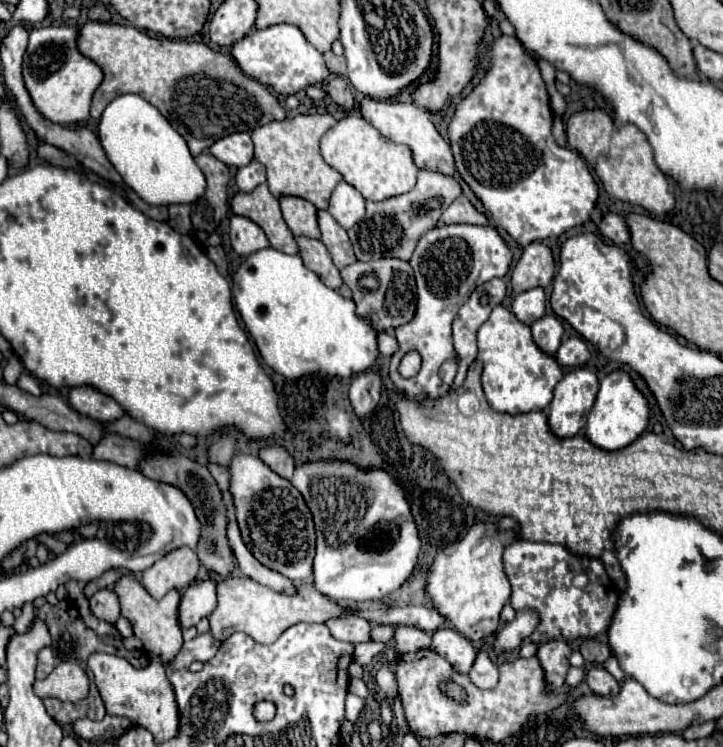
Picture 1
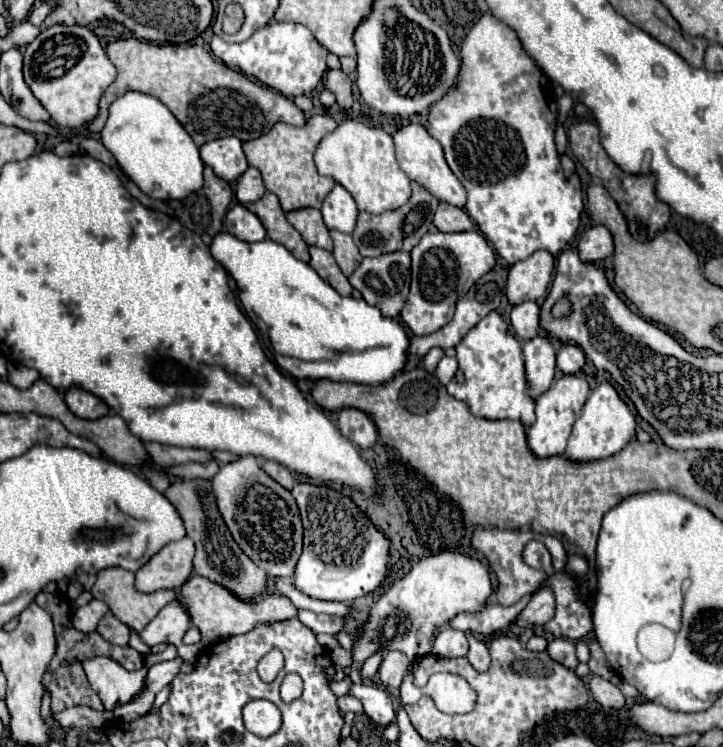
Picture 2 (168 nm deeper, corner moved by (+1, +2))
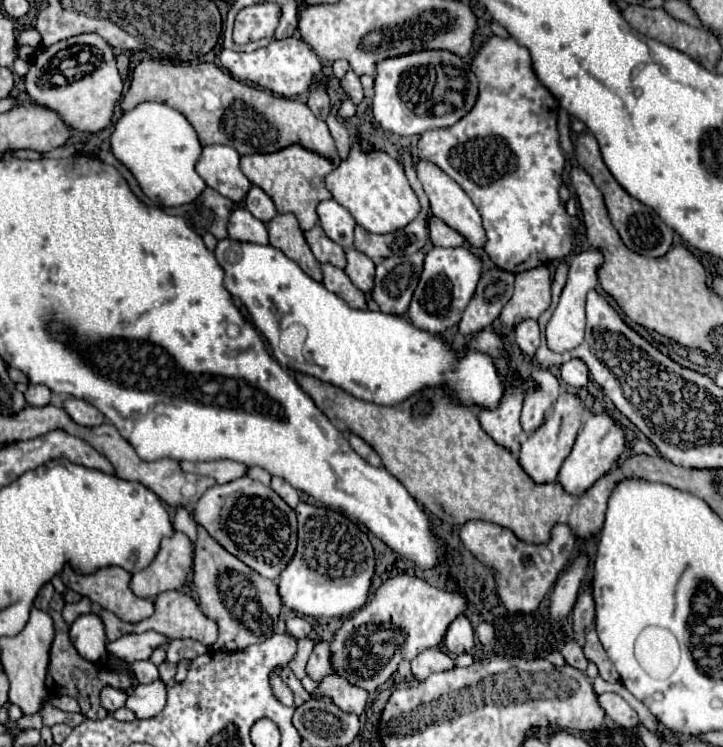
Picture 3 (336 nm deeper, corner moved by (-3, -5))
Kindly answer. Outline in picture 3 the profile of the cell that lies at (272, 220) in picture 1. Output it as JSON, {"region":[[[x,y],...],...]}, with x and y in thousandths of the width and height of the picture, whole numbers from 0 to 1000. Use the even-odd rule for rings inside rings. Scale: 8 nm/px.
{"region":[[[394,285],[394,288],[383,288],[378,296],[369,299],[372,307],[372,328],[391,336],[402,349],[408,349],[430,373],[436,376],[447,376],[447,365],[444,365],[444,355],[438,352],[438,347],[433,344],[419,309],[408,293],[408,288]]]}

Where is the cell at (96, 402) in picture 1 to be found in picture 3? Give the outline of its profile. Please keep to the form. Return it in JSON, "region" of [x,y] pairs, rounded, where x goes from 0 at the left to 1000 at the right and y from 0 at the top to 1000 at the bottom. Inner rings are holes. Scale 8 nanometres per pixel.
{"region":[[[90,534],[87,539],[87,548],[93,550],[93,556],[109,566],[109,569],[120,569],[120,572],[129,572],[129,569],[140,569],[145,564],[142,553],[137,548],[131,548],[126,539],[120,537],[112,537],[112,534]]]}

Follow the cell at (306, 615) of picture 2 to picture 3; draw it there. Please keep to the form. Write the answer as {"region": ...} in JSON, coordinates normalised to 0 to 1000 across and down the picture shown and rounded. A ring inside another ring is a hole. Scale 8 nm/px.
{"region":[[[405,826],[405,829],[397,829],[394,845],[408,855],[422,855],[430,847],[430,837],[419,826]]]}

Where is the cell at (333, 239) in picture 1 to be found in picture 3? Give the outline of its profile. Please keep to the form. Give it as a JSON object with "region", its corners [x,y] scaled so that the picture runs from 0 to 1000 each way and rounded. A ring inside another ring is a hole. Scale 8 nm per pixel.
{"region":[[[480,333],[477,365],[494,387],[499,387],[502,392],[513,390],[516,373],[519,373],[519,352],[508,347],[508,341],[497,339],[494,333]]]}

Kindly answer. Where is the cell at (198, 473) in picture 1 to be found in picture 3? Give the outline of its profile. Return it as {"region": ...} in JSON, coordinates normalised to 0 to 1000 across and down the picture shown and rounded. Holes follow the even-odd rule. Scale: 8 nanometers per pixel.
{"region":[[[272,705],[272,735],[270,735],[270,794],[278,818],[303,837],[303,858],[297,871],[333,871],[336,866],[364,861],[380,847],[389,799],[383,780],[361,772],[355,764],[333,754],[325,743],[314,740],[297,722],[286,716],[281,705]]]}

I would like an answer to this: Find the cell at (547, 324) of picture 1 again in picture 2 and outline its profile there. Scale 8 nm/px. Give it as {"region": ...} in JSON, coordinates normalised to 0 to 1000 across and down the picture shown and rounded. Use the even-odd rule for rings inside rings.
{"region":[[[746,447],[734,455],[726,455],[723,477],[726,477],[729,511],[732,511],[734,527],[743,533],[765,511],[765,503],[768,503],[768,463],[757,450]]]}

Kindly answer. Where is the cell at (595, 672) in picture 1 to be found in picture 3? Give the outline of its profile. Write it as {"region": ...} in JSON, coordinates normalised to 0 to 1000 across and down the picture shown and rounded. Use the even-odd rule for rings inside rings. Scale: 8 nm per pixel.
{"region":[[[834,928],[828,930],[828,941],[837,949],[840,960],[845,965],[851,965],[851,971],[862,973],[862,976],[876,976],[884,971],[884,960],[881,954],[873,949],[873,944],[859,936],[853,928]]]}

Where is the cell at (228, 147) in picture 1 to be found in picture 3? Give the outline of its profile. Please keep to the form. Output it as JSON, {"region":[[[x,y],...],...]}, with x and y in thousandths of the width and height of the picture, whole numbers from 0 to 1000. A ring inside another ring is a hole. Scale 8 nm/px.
{"region":[[[286,194],[272,218],[281,242],[308,264],[331,272],[347,253],[344,240],[331,226],[331,205],[314,194]]]}

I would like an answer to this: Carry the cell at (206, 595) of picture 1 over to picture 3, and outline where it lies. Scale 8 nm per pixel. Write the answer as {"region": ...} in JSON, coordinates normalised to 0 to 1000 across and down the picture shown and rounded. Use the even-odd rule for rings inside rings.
{"region":[[[201,845],[195,850],[181,847],[181,850],[170,850],[162,858],[154,858],[148,863],[148,874],[165,885],[173,888],[187,888],[195,882],[206,882],[206,877],[212,874],[212,869],[223,866],[231,855],[214,845]]]}

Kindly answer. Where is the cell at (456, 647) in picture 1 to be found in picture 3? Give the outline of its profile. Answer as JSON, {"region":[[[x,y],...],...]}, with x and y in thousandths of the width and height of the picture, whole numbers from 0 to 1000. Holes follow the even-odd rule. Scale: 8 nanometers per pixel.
{"region":[[[635,823],[615,847],[615,866],[624,877],[638,877],[638,874],[649,874],[657,863],[657,850],[654,850],[654,839],[649,834],[649,829],[643,823]]]}

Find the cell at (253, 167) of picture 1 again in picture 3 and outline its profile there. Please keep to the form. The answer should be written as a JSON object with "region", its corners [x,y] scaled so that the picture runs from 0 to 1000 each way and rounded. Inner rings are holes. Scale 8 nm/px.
{"region":[[[347,250],[344,261],[339,266],[339,277],[364,299],[372,299],[383,288],[383,280],[380,280],[375,264],[358,250]]]}

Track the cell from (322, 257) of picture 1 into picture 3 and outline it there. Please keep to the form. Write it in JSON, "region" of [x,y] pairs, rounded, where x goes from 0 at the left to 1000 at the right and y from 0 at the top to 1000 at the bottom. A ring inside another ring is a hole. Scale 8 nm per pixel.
{"region":[[[444,355],[447,360],[447,382],[463,392],[466,398],[472,398],[474,403],[480,403],[483,411],[488,414],[508,414],[508,406],[505,406],[505,395],[502,390],[497,390],[485,376],[483,371],[477,368],[474,360],[466,360],[461,355]]]}

